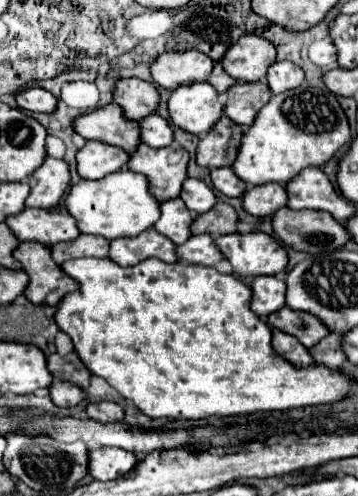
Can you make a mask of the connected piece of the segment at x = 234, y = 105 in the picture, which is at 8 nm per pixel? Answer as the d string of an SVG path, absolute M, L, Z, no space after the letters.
M256 81L256 83L236 83L234 87L230 87L230 91L226 93L226 115L242 125L244 129L250 127L260 111L260 107L264 107L272 97L272 91L266 83Z

